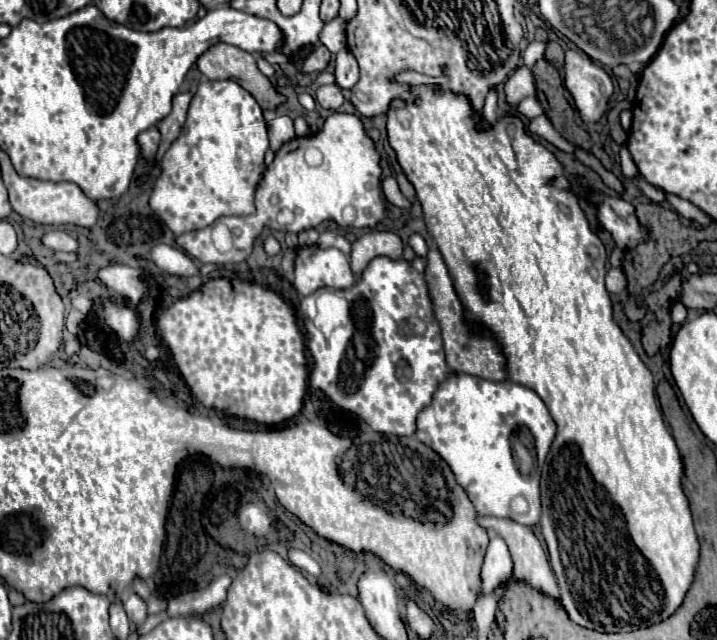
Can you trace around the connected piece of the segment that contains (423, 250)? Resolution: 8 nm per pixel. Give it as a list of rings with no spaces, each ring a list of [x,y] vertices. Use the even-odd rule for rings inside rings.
[[[413,234],[410,236],[408,244],[412,247],[417,256],[426,257],[429,248],[422,236]]]

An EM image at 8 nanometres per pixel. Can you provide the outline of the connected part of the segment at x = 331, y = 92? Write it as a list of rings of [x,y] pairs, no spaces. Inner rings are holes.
[[[335,84],[319,86],[319,88],[315,90],[315,100],[317,100],[321,106],[341,106],[341,104],[343,104],[343,94],[341,94],[341,90],[339,90]]]

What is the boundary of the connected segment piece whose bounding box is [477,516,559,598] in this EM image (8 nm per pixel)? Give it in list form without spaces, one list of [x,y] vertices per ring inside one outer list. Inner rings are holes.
[[[477,518],[479,524],[487,530],[493,530],[495,534],[499,534],[509,550],[511,550],[511,556],[513,556],[513,564],[515,564],[515,570],[513,570],[513,580],[523,580],[523,582],[529,582],[533,588],[553,596],[553,598],[559,598],[559,586],[557,586],[557,580],[555,580],[555,574],[551,570],[551,564],[547,560],[547,554],[543,552],[539,540],[535,538],[533,530],[523,526],[523,524],[517,524],[513,520],[503,520],[503,518]]]

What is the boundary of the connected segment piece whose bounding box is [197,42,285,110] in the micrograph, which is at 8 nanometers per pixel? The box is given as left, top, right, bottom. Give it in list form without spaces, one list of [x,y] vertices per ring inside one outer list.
[[[219,42],[211,46],[207,52],[199,56],[197,66],[209,80],[233,78],[247,92],[253,94],[253,98],[259,102],[261,108],[275,110],[281,102],[285,102],[285,98],[277,94],[271,82],[257,70],[255,56],[233,44]]]

